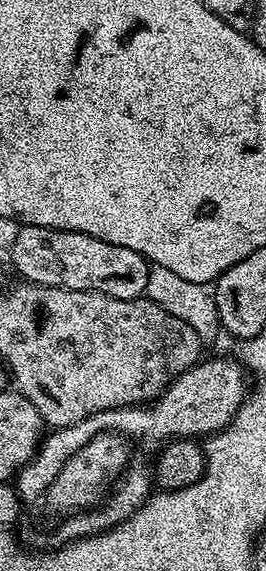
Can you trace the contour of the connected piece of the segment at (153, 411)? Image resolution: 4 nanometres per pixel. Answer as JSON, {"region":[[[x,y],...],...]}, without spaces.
{"region":[[[211,358],[208,362],[200,360],[180,378],[176,378],[166,392],[150,404],[106,410],[72,426],[48,433],[35,451],[34,458],[17,475],[19,501],[25,511],[25,518],[43,533],[36,536],[35,542],[39,545],[36,547],[65,546],[80,538],[90,538],[92,534],[102,534],[104,530],[131,517],[152,493],[153,456],[177,438],[195,440],[200,437],[198,434],[217,434],[234,420],[243,399],[249,393],[248,375],[236,359],[235,362],[231,358]]]}

